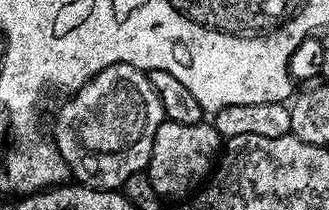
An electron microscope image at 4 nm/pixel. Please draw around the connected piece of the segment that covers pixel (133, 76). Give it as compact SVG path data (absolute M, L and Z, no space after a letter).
M115 63L102 69L90 82L65 99L68 100L61 105L51 134L58 153L62 153L66 165L72 170L72 179L77 184L114 191L123 188L126 177L147 168L150 153L154 149L154 133L158 133L166 120L162 101L158 101L158 93L145 72L132 63Z

